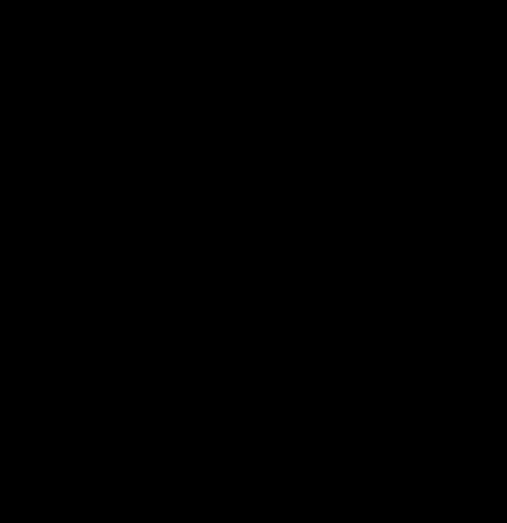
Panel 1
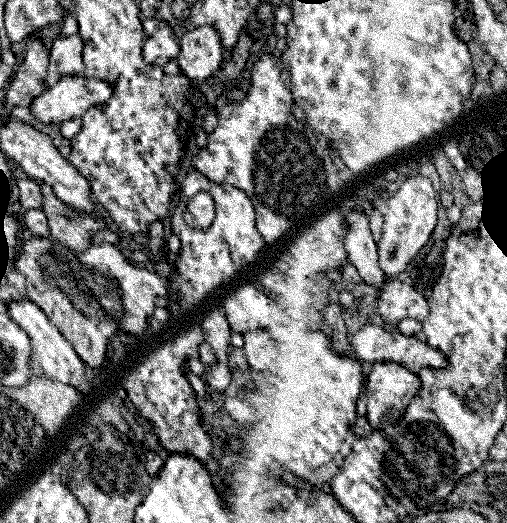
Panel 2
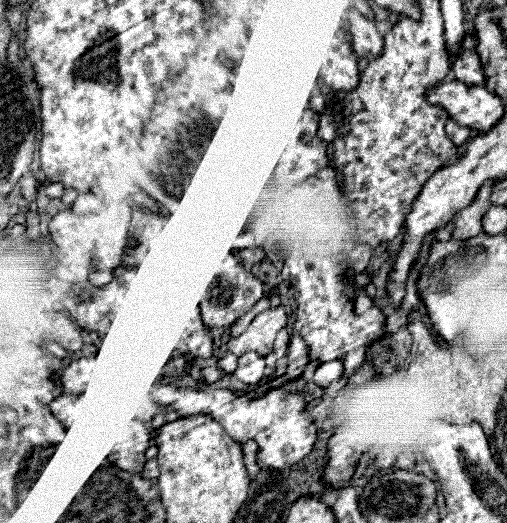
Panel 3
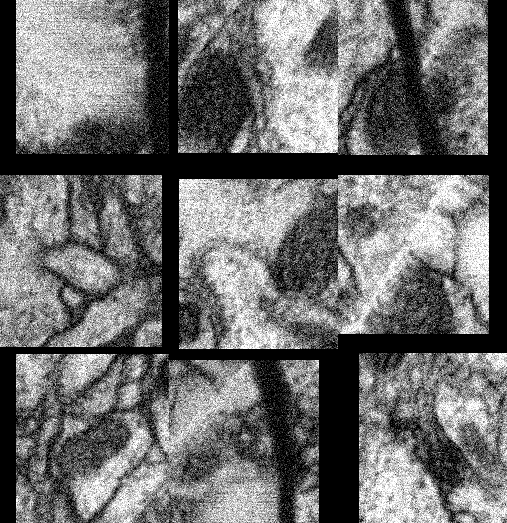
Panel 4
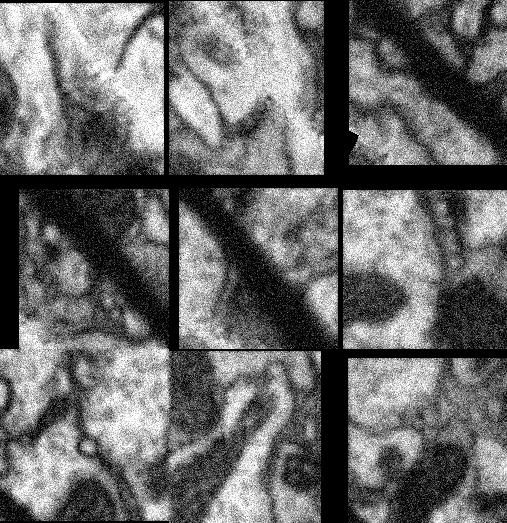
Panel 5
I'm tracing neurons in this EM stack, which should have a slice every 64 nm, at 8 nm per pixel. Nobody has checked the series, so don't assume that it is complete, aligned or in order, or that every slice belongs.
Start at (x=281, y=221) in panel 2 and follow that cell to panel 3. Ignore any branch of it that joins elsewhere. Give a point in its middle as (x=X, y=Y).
(x=190, y=134)

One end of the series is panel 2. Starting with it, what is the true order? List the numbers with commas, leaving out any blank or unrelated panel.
2, 4, 3, 5

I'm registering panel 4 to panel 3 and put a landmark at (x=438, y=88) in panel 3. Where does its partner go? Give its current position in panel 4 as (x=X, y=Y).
(x=58, y=253)

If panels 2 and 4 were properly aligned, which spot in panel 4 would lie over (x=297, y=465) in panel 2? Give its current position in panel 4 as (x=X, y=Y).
(x=53, y=131)

